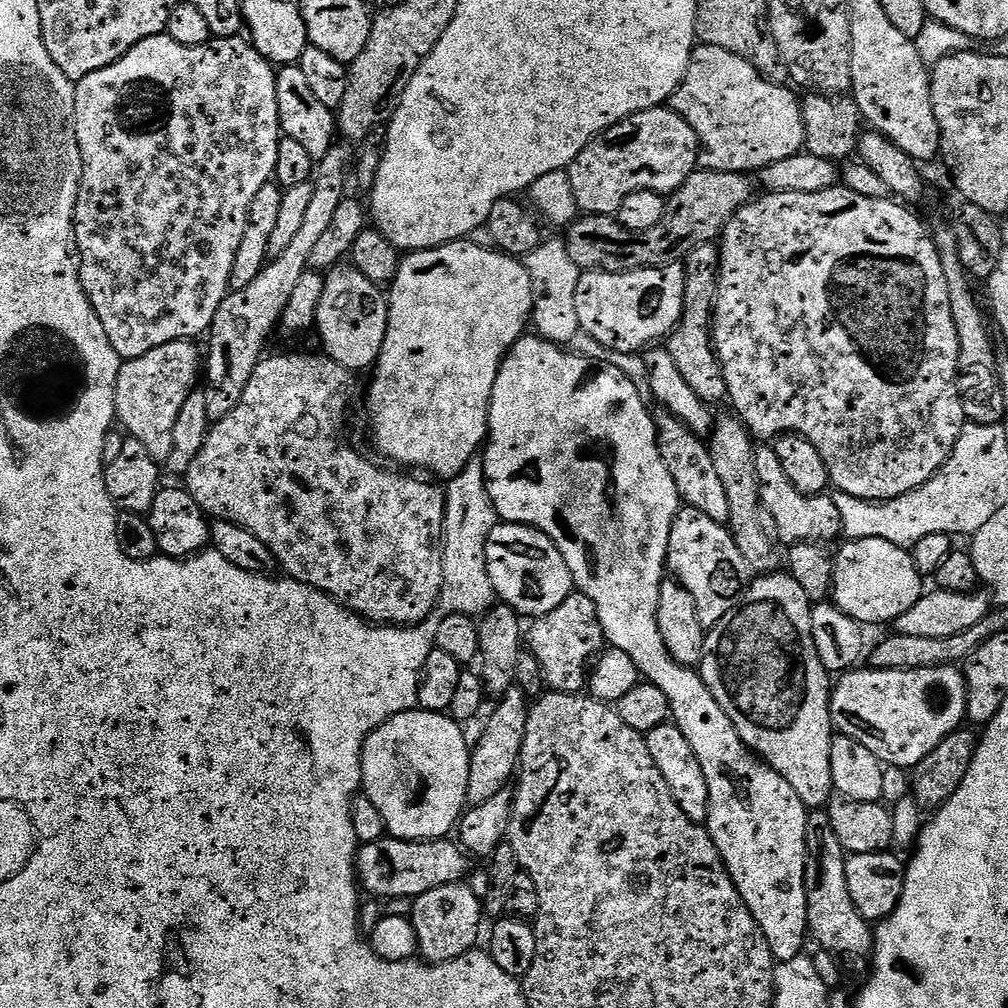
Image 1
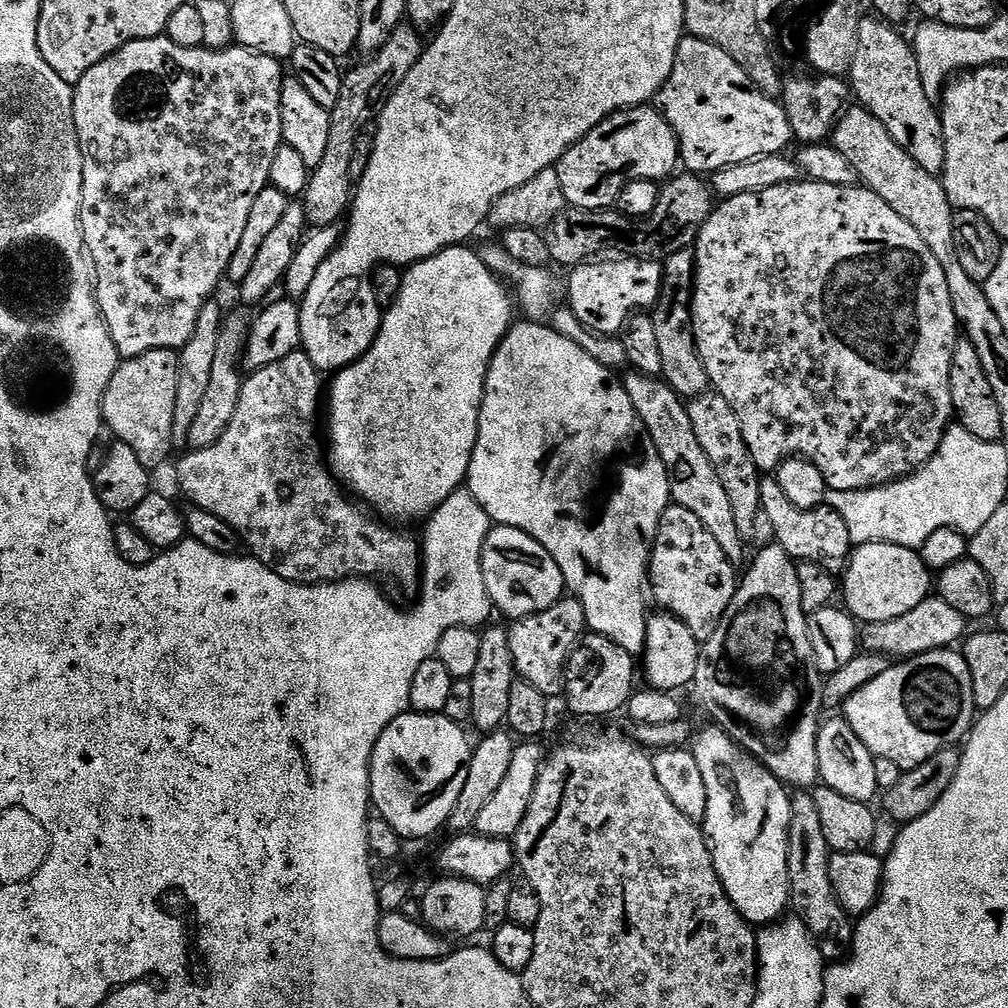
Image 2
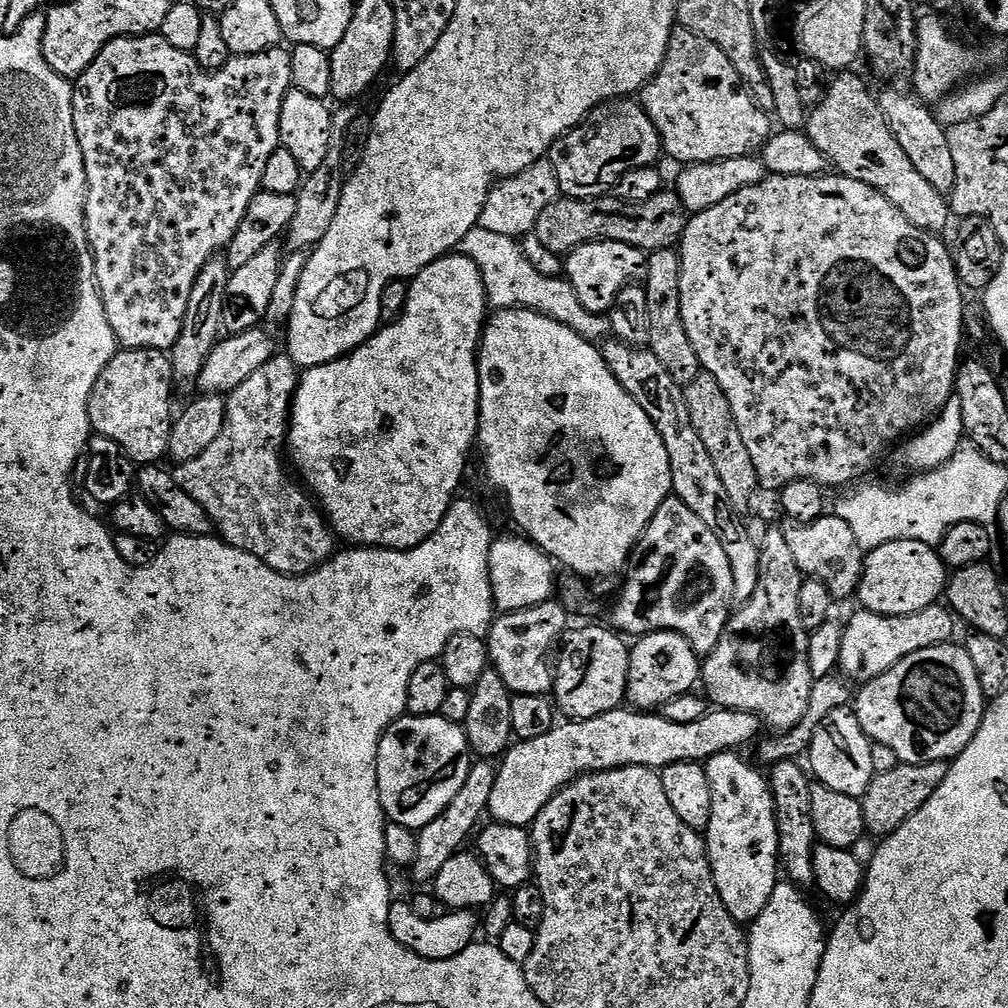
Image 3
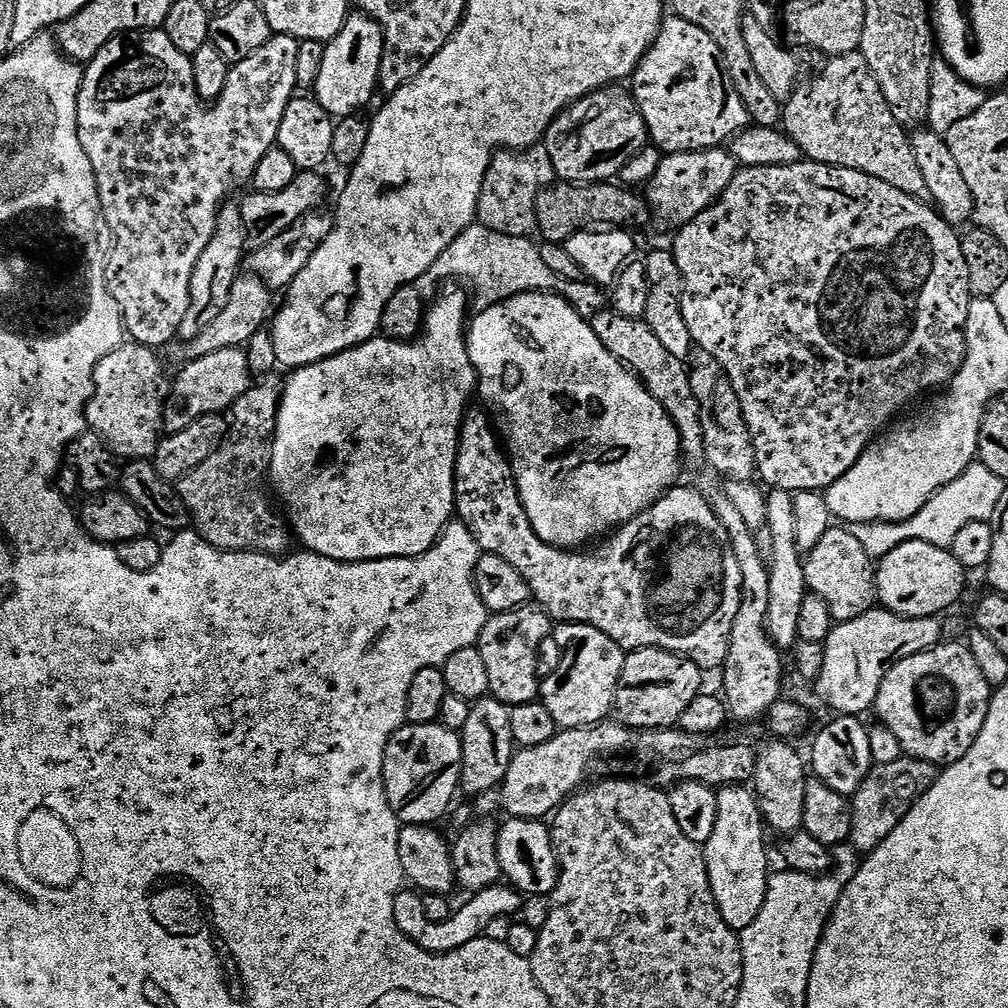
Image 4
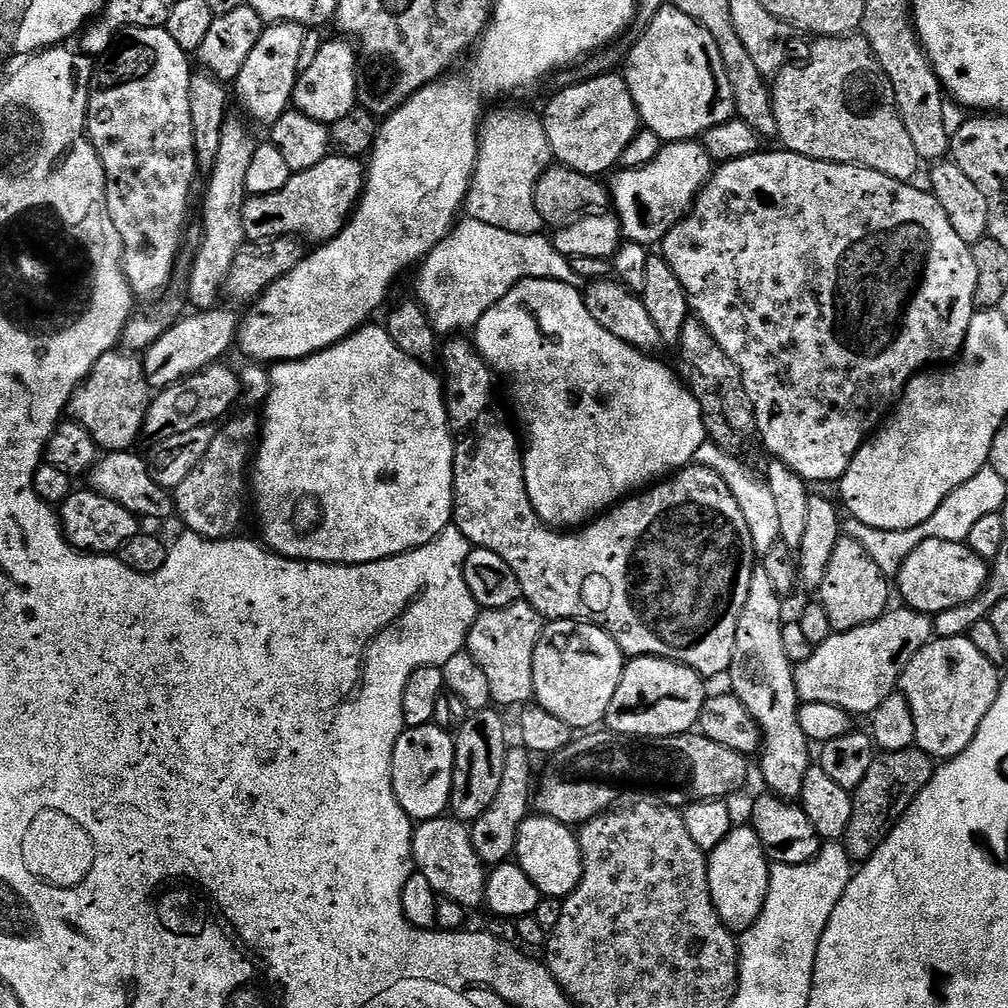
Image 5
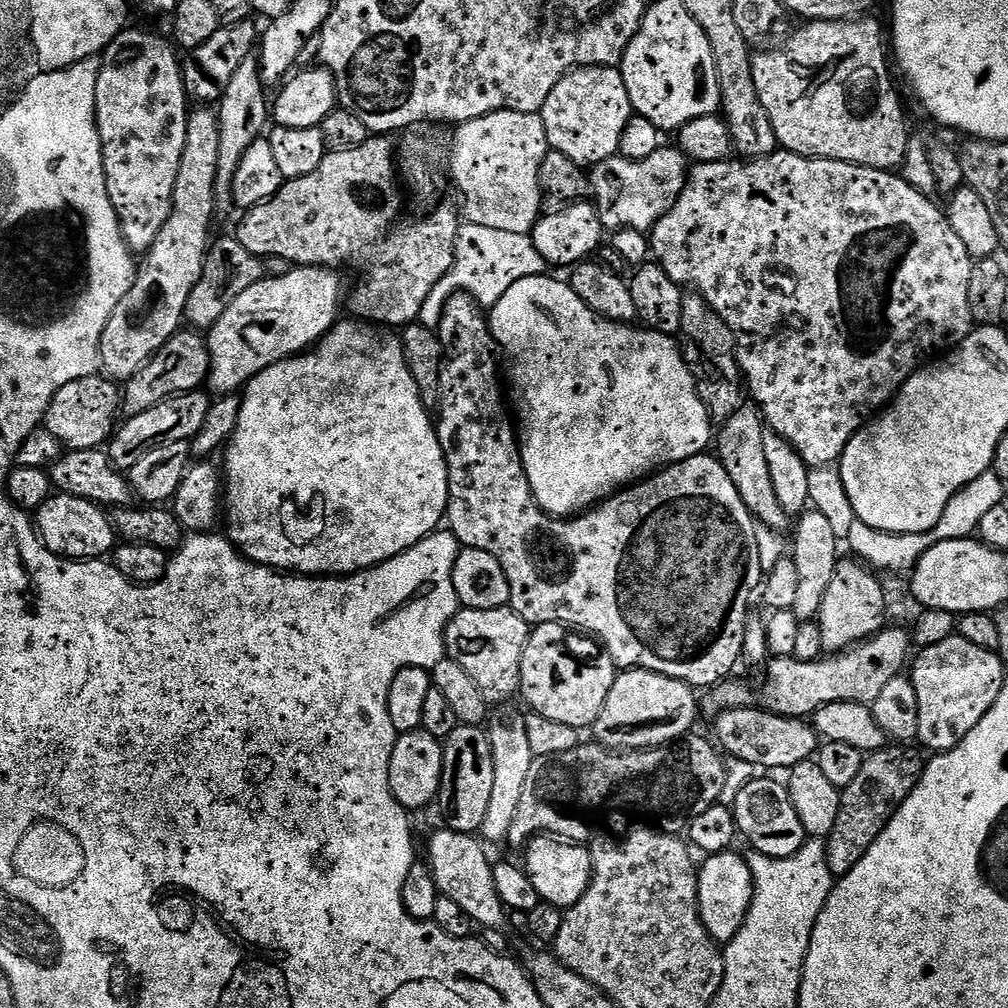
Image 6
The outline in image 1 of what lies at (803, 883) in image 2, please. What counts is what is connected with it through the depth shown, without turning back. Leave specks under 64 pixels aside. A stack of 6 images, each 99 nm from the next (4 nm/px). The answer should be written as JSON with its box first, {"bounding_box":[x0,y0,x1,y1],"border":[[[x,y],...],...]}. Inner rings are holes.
{"bounding_box":[804,810,874,973],"border":[[[816,810],[809,815],[805,840],[808,859],[804,866],[804,889],[808,895],[808,931],[811,939],[820,943],[822,951],[829,952],[840,960],[848,960],[844,964],[846,971],[867,973],[870,968],[868,959],[874,952],[874,928],[869,921],[863,920],[856,913],[856,907],[846,886],[846,853],[832,833],[828,817],[823,811]]]}

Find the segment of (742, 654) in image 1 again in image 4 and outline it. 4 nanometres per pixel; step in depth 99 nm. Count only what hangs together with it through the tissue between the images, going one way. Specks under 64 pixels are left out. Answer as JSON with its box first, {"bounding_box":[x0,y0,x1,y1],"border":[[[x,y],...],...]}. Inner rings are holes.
{"bounding_box":[767,493,808,650],"border":[[[767,493],[768,519],[767,525],[774,538],[774,556],[770,560],[770,610],[768,611],[767,630],[772,643],[781,650],[791,649],[798,640],[798,613],[802,606],[802,598],[808,592],[808,583],[804,577],[804,560],[798,546],[794,523],[793,493]]]}

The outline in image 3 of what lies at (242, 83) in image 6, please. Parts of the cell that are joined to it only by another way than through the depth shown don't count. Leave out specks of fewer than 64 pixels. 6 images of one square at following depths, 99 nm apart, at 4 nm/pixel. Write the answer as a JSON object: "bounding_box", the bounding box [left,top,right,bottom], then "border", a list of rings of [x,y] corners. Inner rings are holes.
{"bounding_box":[170,258,230,393],"border":[[[213,258],[200,273],[194,282],[194,290],[190,294],[190,306],[184,315],[184,325],[178,334],[178,342],[170,350],[172,362],[172,379],[177,393],[188,392],[197,387],[202,368],[206,360],[216,349],[222,339],[222,329],[226,324],[226,313],[229,306],[228,278],[230,269],[227,259]]]}

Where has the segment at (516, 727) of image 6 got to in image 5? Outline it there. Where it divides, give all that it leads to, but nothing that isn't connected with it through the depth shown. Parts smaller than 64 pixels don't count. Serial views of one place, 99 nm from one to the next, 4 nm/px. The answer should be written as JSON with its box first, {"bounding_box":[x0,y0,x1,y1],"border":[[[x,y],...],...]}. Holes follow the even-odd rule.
{"bounding_box":[470,747,534,866],"border":[[[509,747],[505,751],[502,783],[498,786],[498,794],[494,794],[494,802],[490,802],[483,814],[470,824],[474,854],[485,866],[505,863],[513,855],[516,849],[516,834],[522,822],[530,815],[530,801],[534,796],[533,757],[525,752],[523,747],[515,747]]]}

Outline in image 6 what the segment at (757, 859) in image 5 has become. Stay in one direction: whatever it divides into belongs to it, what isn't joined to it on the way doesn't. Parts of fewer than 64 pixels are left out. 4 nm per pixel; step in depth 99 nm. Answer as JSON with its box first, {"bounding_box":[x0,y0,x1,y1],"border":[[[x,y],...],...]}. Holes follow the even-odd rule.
{"bounding_box":[698,850,752,944],"border":[[[736,850],[714,852],[698,868],[700,917],[717,944],[729,944],[742,930],[742,922],[752,905],[752,871],[747,859]]]}

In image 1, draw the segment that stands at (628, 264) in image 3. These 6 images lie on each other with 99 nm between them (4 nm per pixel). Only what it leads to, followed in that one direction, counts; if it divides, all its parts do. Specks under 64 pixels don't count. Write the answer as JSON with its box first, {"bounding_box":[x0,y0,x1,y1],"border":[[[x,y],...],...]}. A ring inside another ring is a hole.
{"bounding_box":[576,262,684,353],"border":[[[677,262],[669,264],[663,268],[639,268],[633,272],[585,272],[580,277],[577,284],[576,294],[577,318],[580,323],[579,331],[596,339],[602,347],[608,351],[643,353],[649,346],[655,345],[657,342],[663,341],[668,333],[675,328],[677,322],[682,318],[682,310],[684,309],[684,266],[683,263]]]}

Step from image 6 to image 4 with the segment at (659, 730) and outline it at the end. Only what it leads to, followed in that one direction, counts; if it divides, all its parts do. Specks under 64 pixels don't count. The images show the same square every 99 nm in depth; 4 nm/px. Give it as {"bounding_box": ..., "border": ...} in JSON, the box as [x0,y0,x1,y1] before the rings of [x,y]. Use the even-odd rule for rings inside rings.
{"bounding_box":[611,648,705,730],"border":[[[637,648],[629,651],[618,678],[611,715],[615,723],[637,730],[679,725],[686,706],[690,706],[690,702],[701,695],[700,683],[704,676],[705,673],[694,661],[687,660],[677,652],[667,652],[661,648]]]}

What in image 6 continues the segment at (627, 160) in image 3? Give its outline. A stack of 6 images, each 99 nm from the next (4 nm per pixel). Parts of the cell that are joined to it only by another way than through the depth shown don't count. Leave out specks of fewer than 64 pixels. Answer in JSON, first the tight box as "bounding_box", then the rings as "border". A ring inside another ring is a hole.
{"bounding_box":[539,68,634,166],"border":[[[576,68],[563,76],[554,90],[550,90],[550,98],[546,98],[546,106],[539,115],[544,120],[551,151],[566,154],[566,158],[570,158],[575,164],[595,166],[619,153],[622,130],[626,130],[626,122],[630,122],[634,113],[630,94],[626,94],[626,82],[619,68]]]}

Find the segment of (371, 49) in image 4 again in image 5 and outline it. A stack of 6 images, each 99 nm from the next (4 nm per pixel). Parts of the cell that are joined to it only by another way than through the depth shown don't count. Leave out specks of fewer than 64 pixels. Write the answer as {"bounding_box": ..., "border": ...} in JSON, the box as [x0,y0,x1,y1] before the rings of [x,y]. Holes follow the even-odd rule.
{"bounding_box":[291,39,358,126],"border":[[[325,39],[321,43],[318,58],[314,58],[313,64],[296,77],[291,103],[291,107],[306,114],[306,118],[314,118],[314,122],[322,122],[329,126],[338,122],[338,118],[346,118],[346,114],[355,112],[358,108],[358,52],[351,39],[339,39]]]}

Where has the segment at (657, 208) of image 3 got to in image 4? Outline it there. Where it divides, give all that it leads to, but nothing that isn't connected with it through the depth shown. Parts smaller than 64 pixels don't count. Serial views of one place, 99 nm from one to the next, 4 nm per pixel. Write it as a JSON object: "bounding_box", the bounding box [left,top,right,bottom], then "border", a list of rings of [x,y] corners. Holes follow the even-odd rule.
{"bounding_box":[536,182,650,244],"border":[[[555,182],[541,189],[536,198],[536,227],[550,244],[564,244],[575,234],[589,226],[611,226],[637,230],[650,220],[650,209],[643,195],[616,182],[574,184]]]}

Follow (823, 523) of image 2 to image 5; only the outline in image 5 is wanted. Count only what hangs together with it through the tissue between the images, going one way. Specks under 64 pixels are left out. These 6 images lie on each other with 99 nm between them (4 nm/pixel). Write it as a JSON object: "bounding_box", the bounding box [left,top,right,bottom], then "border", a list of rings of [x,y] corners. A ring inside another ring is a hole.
{"bounding_box":[818,538,890,632],"border":[[[847,538],[837,540],[818,586],[818,602],[824,607],[833,632],[849,632],[858,626],[866,626],[866,622],[874,622],[889,611],[888,584],[890,588],[889,577],[874,566],[858,542]]]}

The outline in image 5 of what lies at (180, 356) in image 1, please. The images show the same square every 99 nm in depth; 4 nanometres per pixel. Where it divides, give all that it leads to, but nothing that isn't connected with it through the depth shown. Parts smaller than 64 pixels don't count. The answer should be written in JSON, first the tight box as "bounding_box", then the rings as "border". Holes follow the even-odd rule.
{"bounding_box":[66,350,153,452],"border":[[[123,350],[102,354],[92,373],[76,387],[66,407],[71,423],[81,427],[104,452],[126,452],[141,437],[153,391],[144,377],[143,363]]]}

